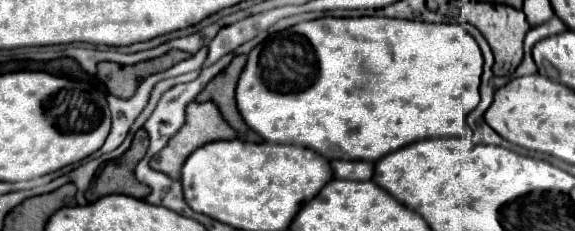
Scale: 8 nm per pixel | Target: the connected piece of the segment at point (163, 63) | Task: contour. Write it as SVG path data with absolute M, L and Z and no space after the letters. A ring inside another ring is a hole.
M170 50L166 56L158 56L156 60L140 62L136 66L120 66L114 62L100 62L98 64L98 78L106 86L106 90L118 98L130 98L140 84L140 80L160 72L168 70L170 66L186 60L186 52Z

